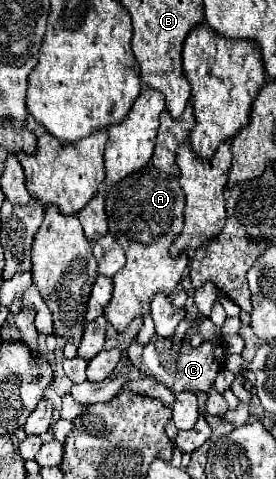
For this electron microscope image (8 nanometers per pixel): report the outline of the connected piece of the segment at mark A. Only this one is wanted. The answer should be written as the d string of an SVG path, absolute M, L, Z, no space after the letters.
M151 163L147 169L139 169L139 173L131 173L131 177L107 187L105 211L109 233L119 241L127 255L125 267L113 277L113 299L105 307L105 317L117 331L123 331L137 315L147 315L155 293L163 291L171 295L179 285L189 259L185 253L177 259L171 257L169 247L183 229L183 207L185 193L177 177L155 169Z

